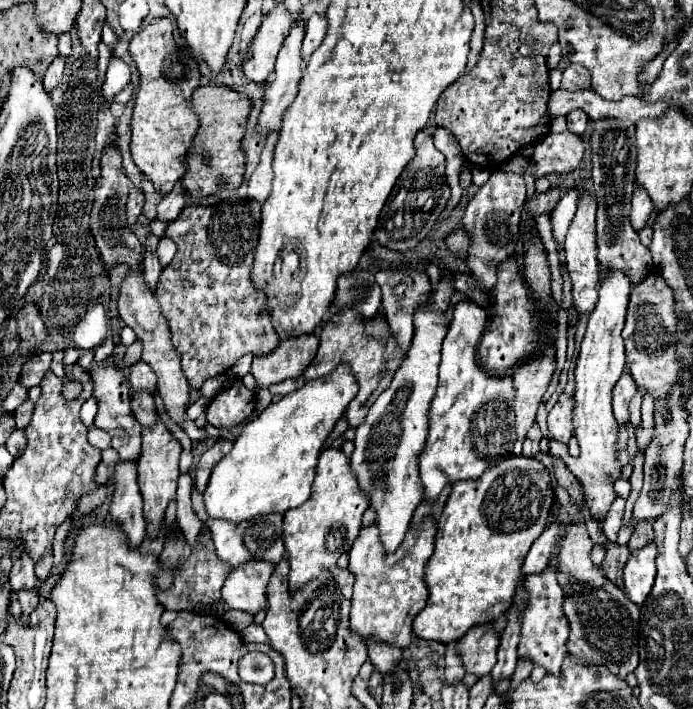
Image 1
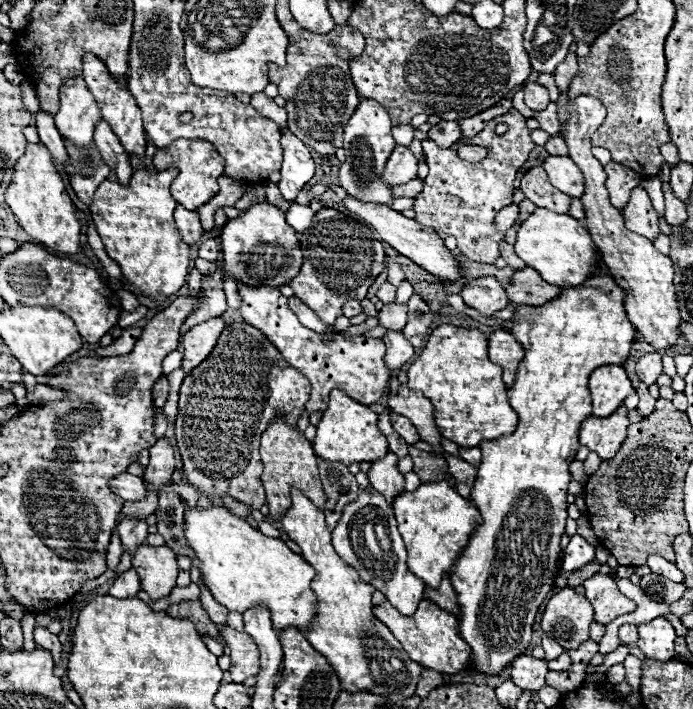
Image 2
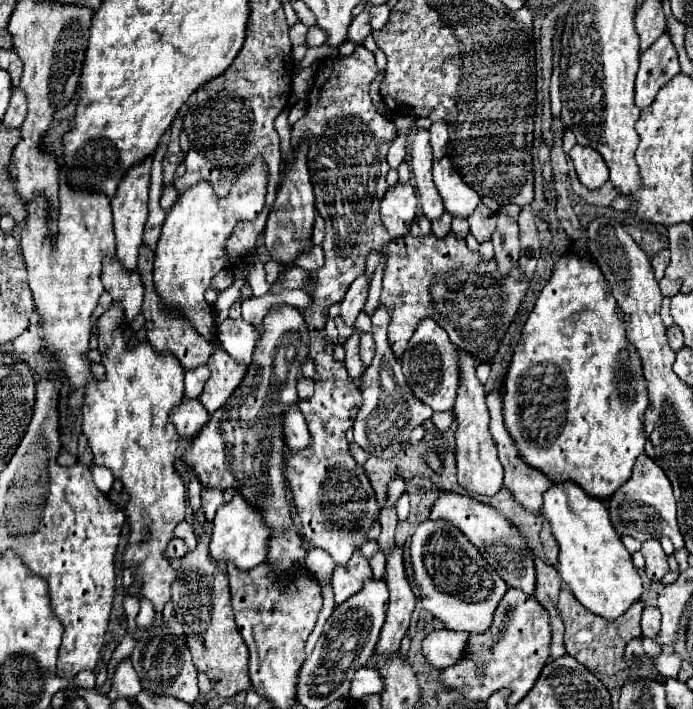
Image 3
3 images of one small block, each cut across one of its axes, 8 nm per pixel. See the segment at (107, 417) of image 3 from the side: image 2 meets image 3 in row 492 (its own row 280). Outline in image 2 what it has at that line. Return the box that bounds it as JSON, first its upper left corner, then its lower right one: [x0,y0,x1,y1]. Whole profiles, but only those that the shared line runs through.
[90,168,190,302]

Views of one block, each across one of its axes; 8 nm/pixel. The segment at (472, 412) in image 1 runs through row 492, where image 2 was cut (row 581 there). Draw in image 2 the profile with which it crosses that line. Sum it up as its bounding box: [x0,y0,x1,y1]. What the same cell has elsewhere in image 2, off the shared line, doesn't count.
[392,482,482,588]

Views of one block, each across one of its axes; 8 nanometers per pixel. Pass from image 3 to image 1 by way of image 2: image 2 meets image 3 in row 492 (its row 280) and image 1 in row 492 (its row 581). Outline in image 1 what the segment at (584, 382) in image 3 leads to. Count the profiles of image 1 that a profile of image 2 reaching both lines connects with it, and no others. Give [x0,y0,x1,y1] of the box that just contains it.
[414,458,554,644]

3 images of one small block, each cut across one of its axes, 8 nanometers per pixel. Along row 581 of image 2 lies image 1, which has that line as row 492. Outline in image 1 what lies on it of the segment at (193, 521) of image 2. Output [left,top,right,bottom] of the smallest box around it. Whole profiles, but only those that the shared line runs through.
[202,366,356,524]

